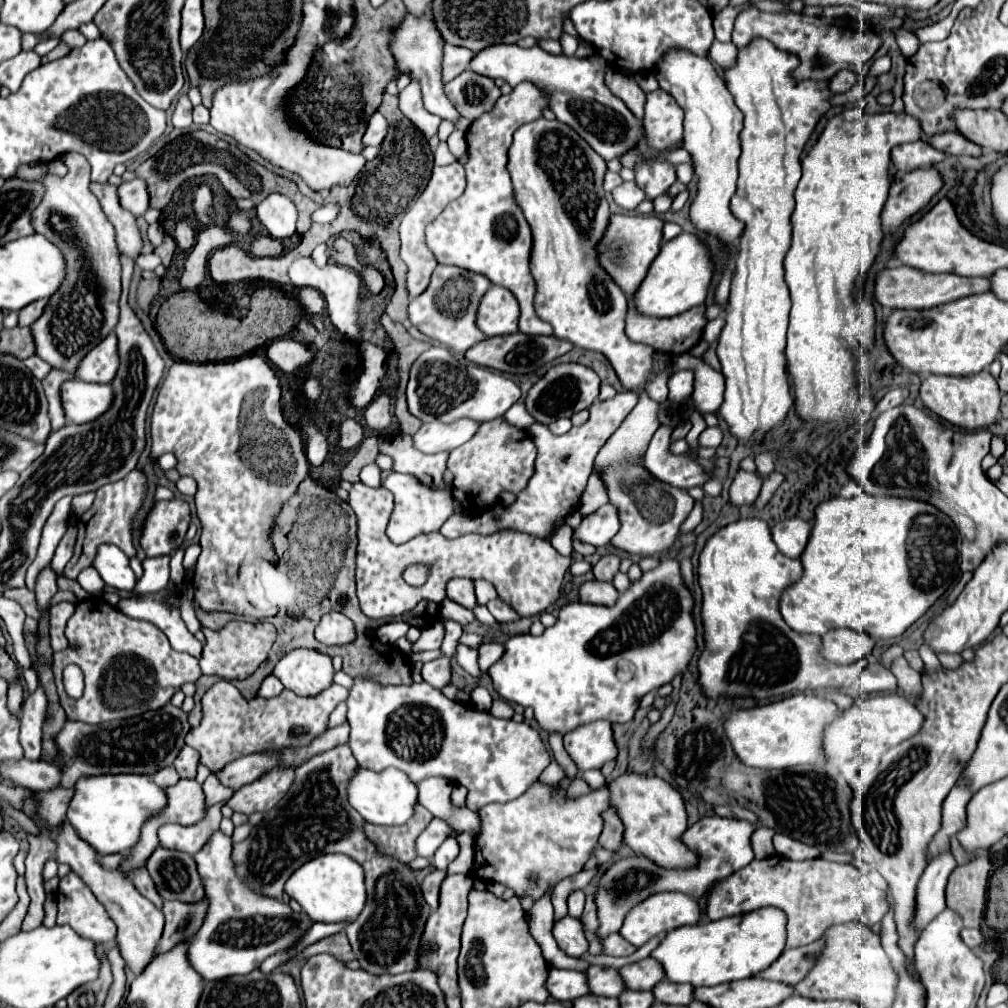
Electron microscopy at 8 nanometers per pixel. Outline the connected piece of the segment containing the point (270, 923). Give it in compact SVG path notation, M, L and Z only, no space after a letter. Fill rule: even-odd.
M217 832L217 836L213 836L213 840L209 840L209 844L205 844L205 848L193 856L209 908L201 930L189 944L187 956L191 966L205 980L219 980L235 974L245 976L259 968L265 958L291 950L313 926L313 920L305 912L293 912L283 900L259 894L245 884L245 880L241 880L241 876L235 872L231 850L231 838ZM239 940L245 940L247 944L239 948Z

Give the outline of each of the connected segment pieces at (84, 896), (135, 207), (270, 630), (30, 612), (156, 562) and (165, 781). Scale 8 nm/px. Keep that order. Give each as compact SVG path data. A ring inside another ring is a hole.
M69 872L59 882L56 891L58 906L57 924L71 926L79 936L91 938L99 944L115 940L115 924L107 916L105 908L97 902L93 892L81 882L81 878Z
M135 178L131 182L123 182L119 186L119 200L121 206L133 212L135 216L143 216L149 208L149 190L143 178Z
M231 620L221 630L203 628L205 646L199 660L203 674L215 674L225 680L245 680L251 676L261 662L267 660L267 654L275 642L275 626L271 622L241 622Z
M13 588L13 590L5 590L3 594L5 594L7 598L13 598L15 602L19 602L27 616L31 616L31 618L35 618L35 620L39 618L37 604L35 604L35 594L33 594L33 592L29 592L27 588Z
M157 556L157 558L145 558L143 560L143 576L139 580L137 592L159 592L161 588L167 588L169 584L169 556Z
M167 766L167 768L161 768L161 772L155 772L155 774L153 774L153 780L155 780L161 788L169 788L169 786L173 786L173 784L179 782L179 776L177 776L177 772L175 772L173 766Z

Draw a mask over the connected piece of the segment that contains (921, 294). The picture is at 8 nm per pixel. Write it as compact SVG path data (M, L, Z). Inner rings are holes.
M911 266L885 268L875 282L875 298L887 308L901 308L901 310L933 308L939 304L947 304L971 294L989 292L989 290L991 290L991 282L987 278L963 278L957 274L927 274Z

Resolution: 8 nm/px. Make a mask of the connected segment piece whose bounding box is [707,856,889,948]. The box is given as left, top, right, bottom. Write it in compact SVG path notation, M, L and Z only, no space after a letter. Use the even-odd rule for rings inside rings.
M769 856L753 860L749 866L731 874L729 878L715 882L707 892L707 918L721 920L743 912L757 910L761 906L777 906L787 914L787 946L797 948L811 944L825 936L835 924L863 922L873 926L889 912L885 892L875 888L853 864L831 862L825 858L813 858L795 862L783 856Z

